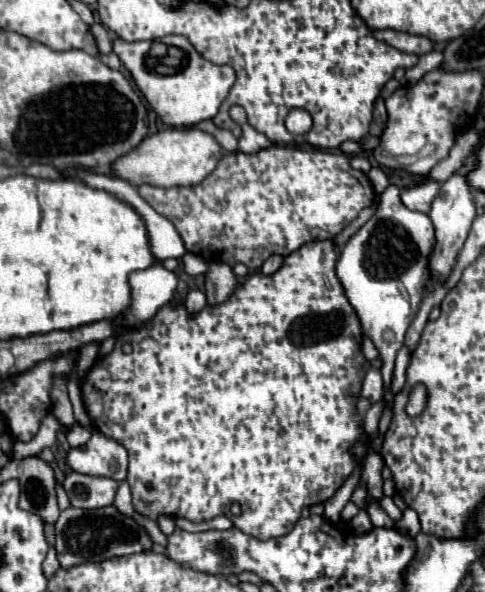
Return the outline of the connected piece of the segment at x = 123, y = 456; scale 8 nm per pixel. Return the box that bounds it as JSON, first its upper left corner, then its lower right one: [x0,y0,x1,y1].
[67,432,127,482]

